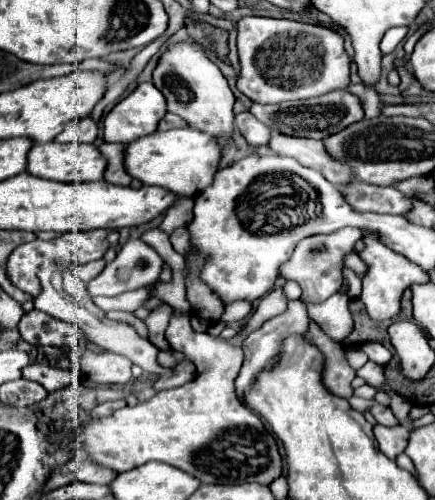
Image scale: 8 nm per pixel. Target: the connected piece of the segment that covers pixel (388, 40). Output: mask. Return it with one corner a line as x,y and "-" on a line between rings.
393,27
393,29
389,29
383,35
383,39
381,39
381,53
383,55
393,53
395,47
405,39
405,35
407,35
407,27

